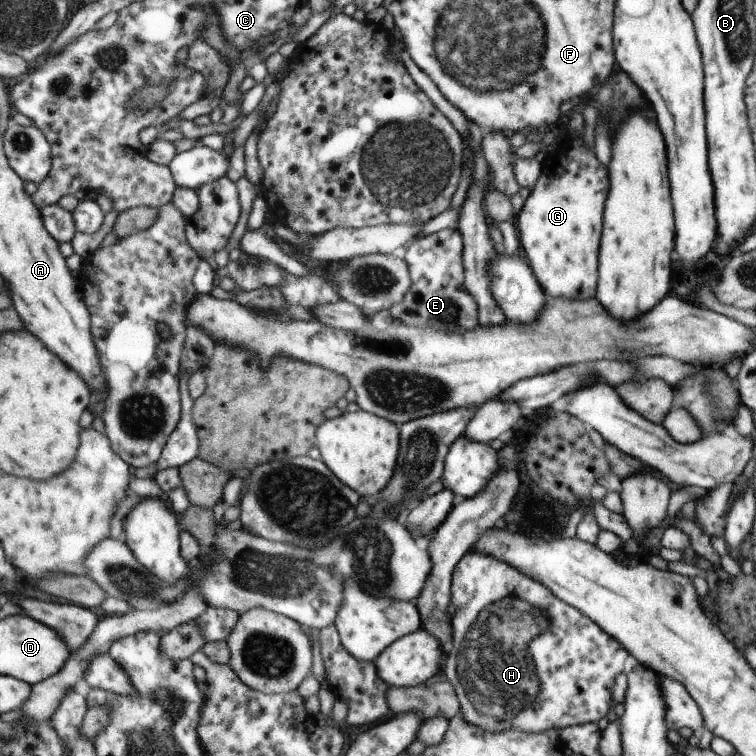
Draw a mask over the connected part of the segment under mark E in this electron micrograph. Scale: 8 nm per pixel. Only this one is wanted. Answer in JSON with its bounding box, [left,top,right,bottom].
[388,229,478,332]

